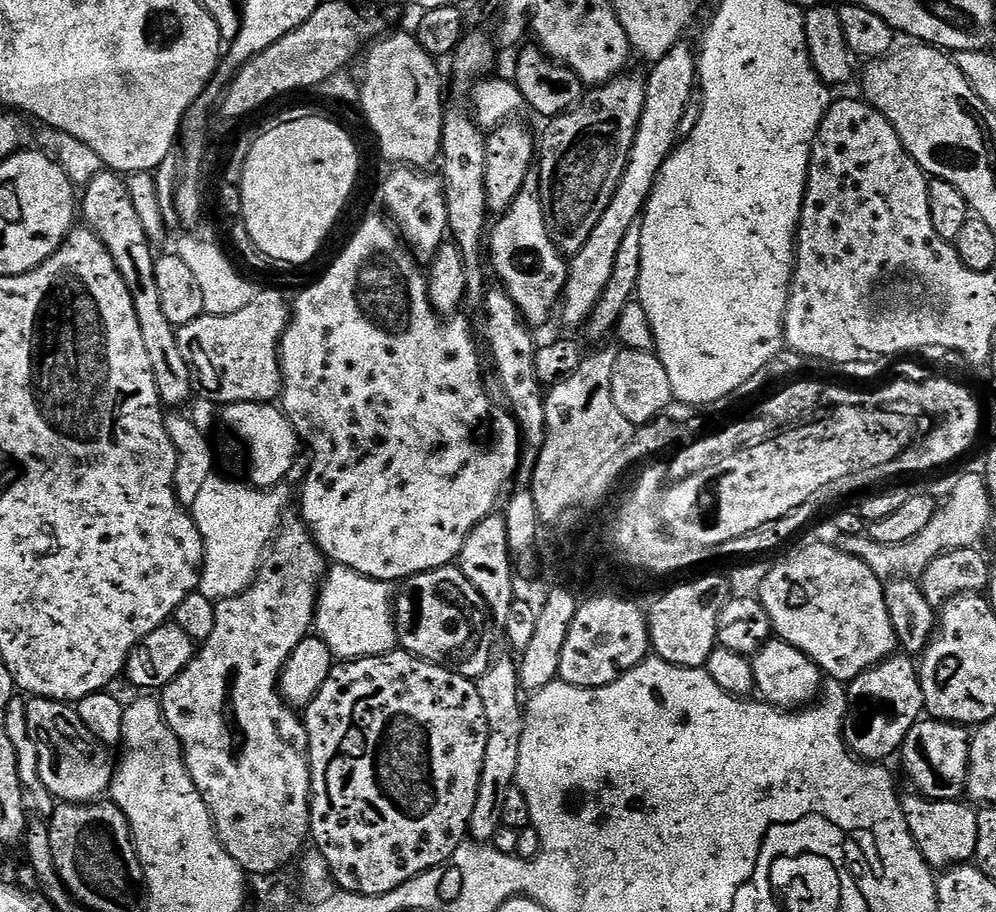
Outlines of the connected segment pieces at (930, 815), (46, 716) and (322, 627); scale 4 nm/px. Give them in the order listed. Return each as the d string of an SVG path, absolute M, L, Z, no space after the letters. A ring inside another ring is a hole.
M919 794L911 795L901 799L902 814L928 867L943 870L969 863L975 857L978 846L977 809L971 803L964 804L960 800L928 800Z
M33 697L27 701L26 730L27 739L33 747L36 755L39 777L42 778L43 786L53 797L61 803L91 803L97 801L103 791L111 787L114 766L108 756L109 749L93 738L81 716L77 714L73 705L65 701L48 700L44 697Z
M332 566L323 577L316 598L315 635L328 643L337 661L360 660L363 656L385 656L397 647L394 623L394 592L385 581Z

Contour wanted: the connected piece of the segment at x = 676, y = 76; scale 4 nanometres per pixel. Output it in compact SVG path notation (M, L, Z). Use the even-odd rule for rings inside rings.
M681 42L675 44L660 60L655 61L651 65L652 73L647 73L646 102L642 106L638 134L634 138L626 170L618 182L618 190L614 190L614 198L610 198L606 214L598 218L598 226L590 230L586 246L582 246L582 250L578 250L568 264L568 281L558 305L558 316L568 324L580 326L587 321L594 306L598 304L598 298L602 296L602 290L606 290L606 282L610 282L622 237L630 231L630 226L638 223L648 205L654 182L666 158L678 143L679 123L690 99L690 92L698 86L697 59L693 45L691 48L688 42Z

